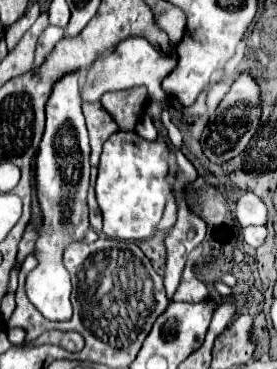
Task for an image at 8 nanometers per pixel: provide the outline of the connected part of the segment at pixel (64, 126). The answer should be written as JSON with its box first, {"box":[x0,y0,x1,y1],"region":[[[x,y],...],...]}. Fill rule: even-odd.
{"box":[35,72,89,260],"region":[[[67,72],[61,76],[49,94],[45,104],[47,124],[45,134],[35,158],[35,178],[37,178],[37,198],[43,208],[43,228],[37,242],[37,258],[53,260],[61,258],[65,246],[81,240],[89,228],[87,212],[87,188],[89,188],[89,138],[85,128],[85,118],[79,102],[79,72]]]}

